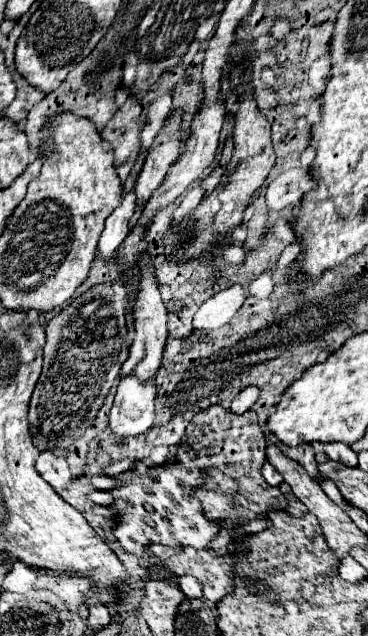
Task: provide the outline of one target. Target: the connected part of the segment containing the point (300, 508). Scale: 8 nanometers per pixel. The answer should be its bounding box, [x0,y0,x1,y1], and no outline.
[280,483,308,517]

